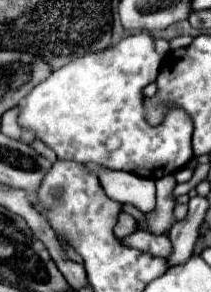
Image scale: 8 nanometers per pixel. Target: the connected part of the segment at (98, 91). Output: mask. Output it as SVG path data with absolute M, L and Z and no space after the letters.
M148 32L130 34L112 48L106 48L96 54L84 54L82 58L72 60L68 66L54 70L50 78L46 78L28 94L28 98L24 98L20 124L36 130L36 136L44 144L48 144L60 160L96 162L110 170L124 170L152 180L162 178L166 174L176 174L194 158L192 120L188 120L187 115L179 112L177 108L177 119L173 124L150 126L146 122L142 90L156 80L160 62L162 58L154 48L154 38Z

